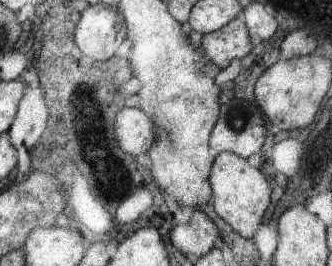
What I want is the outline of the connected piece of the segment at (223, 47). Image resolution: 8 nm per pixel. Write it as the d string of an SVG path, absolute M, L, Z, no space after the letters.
M233 18L233 22L225 22L221 30L201 34L199 48L205 52L205 58L217 64L221 70L227 68L233 58L245 58L245 54L251 50L251 42L247 36L249 30L243 24L245 22Z

